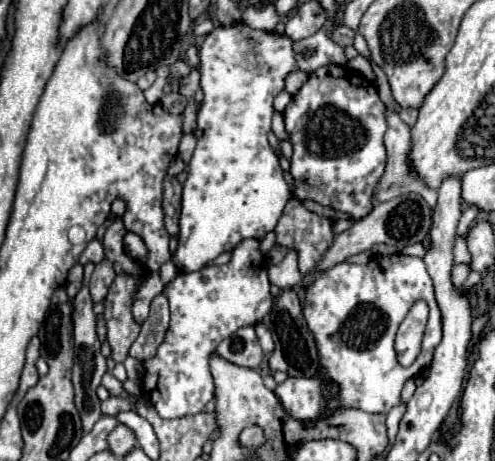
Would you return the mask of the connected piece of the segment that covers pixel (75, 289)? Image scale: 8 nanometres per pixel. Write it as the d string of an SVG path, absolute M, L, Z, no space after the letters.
M77 263L75 267L71 267L71 273L69 273L67 285L65 285L69 299L73 299L73 297L79 293L81 287L83 287L83 265Z

